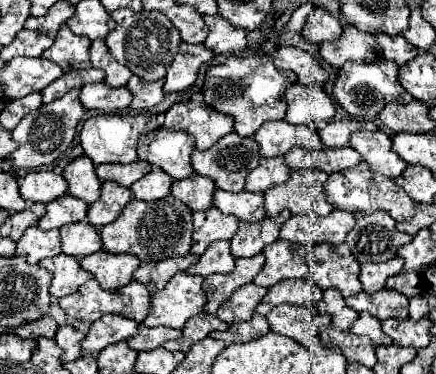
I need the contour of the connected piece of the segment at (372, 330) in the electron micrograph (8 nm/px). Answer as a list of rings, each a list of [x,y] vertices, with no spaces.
[[[361,312],[361,314],[359,314],[357,322],[351,326],[351,332],[353,332],[353,334],[365,334],[365,336],[369,336],[375,346],[393,342],[393,340],[381,330],[381,322],[379,322],[377,318],[373,318],[371,314],[367,314],[367,312]]]

